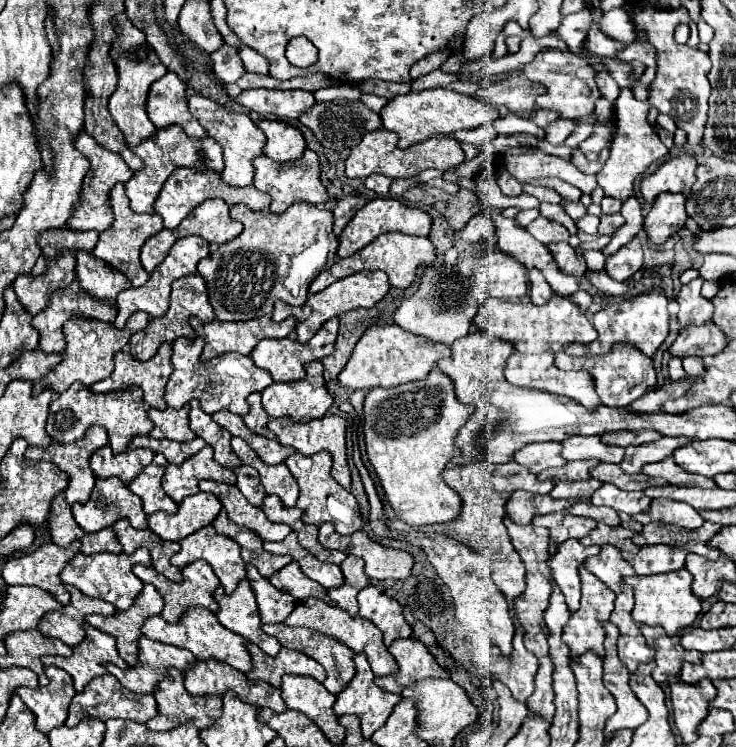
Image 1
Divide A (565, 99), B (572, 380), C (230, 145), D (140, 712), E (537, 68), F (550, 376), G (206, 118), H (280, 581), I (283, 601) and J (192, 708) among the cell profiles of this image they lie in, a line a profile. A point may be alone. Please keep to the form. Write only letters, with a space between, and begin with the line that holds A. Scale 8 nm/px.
A E
B F
C G
D
H
I
J

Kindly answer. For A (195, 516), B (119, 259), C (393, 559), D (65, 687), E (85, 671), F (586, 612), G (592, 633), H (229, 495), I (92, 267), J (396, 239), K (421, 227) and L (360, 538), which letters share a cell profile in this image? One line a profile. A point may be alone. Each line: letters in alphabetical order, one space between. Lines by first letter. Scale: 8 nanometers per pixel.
A
B
C L
D
E
F G
H
I
J
K

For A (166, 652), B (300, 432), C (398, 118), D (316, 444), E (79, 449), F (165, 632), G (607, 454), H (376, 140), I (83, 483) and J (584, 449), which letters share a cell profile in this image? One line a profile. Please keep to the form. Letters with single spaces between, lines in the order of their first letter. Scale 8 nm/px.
A
B D
C
E I
F
G J
H

